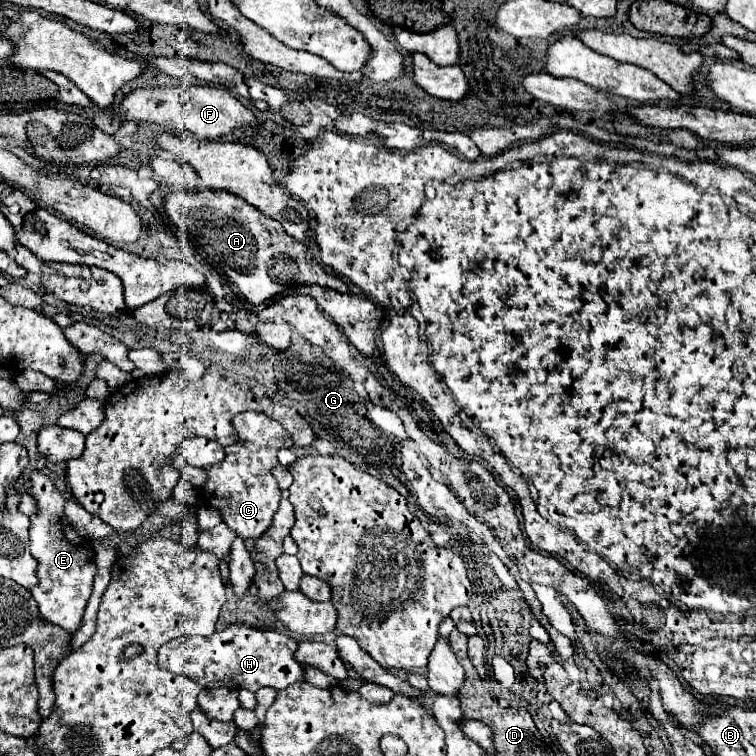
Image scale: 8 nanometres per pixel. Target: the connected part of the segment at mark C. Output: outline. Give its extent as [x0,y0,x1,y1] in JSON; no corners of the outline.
[202,411,292,539]

